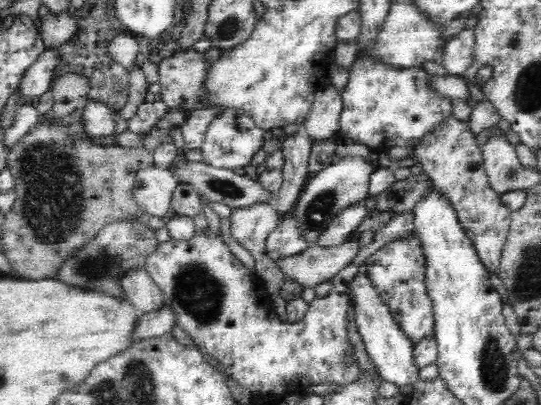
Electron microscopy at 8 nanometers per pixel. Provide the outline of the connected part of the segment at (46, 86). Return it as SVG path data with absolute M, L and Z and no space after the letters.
M48 50L32 66L28 67L17 88L20 97L30 102L34 96L40 97L51 89L49 81L53 76L54 60L56 57L53 52Z

